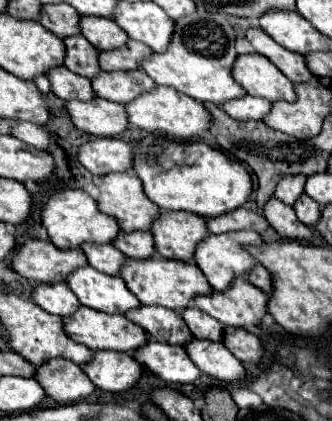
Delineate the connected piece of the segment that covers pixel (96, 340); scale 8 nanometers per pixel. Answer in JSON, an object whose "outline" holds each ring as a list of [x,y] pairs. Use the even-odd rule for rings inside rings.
{"outline":[[[81,306],[71,318],[63,318],[67,334],[83,346],[115,352],[135,352],[149,342],[145,330],[127,320],[125,316],[105,316],[105,312],[93,312]]]}

